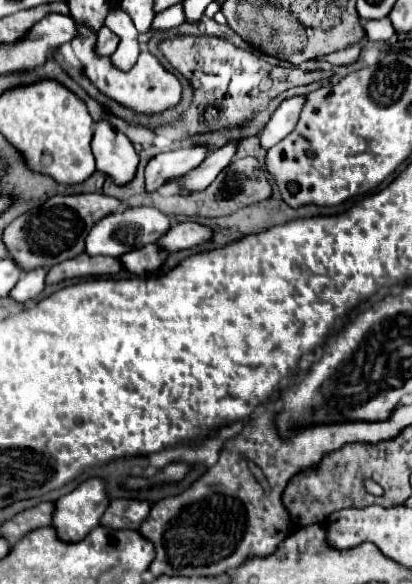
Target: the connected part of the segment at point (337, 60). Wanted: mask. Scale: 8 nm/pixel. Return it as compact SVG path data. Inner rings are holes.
M363 39L361 43L357 43L355 47L349 47L349 49L345 49L345 51L337 51L337 53L331 53L331 55L325 55L325 57L321 57L321 59L323 59L323 61L329 61L329 63L333 63L333 65L349 65L349 63L357 61L363 43L365 43L365 39Z

